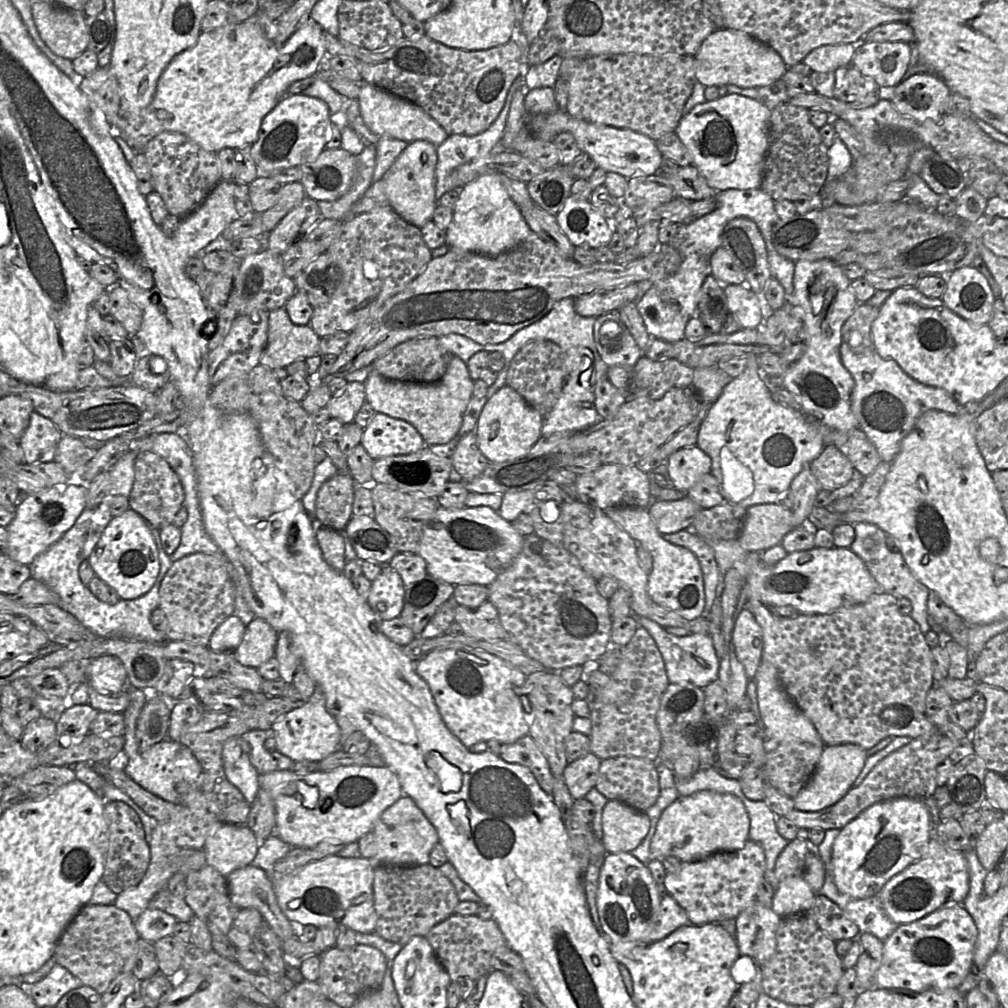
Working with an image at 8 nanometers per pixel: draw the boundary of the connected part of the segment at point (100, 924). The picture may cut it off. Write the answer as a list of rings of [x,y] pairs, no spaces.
[[[114,903],[85,904],[62,933],[53,957],[56,963],[78,977],[83,985],[90,986],[101,995],[116,976],[132,972],[139,939],[133,922],[131,917]]]

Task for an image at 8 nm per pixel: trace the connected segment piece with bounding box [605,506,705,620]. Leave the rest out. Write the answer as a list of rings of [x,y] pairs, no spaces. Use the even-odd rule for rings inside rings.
[[[613,506],[605,510],[606,515],[627,532],[638,545],[650,552],[653,567],[649,573],[647,593],[658,605],[677,613],[688,620],[704,615],[705,590],[700,563],[693,552],[685,547],[666,541],[657,530],[648,508]]]

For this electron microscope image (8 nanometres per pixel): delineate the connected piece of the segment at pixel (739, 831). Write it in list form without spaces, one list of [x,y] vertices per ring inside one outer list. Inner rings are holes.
[[[702,790],[679,796],[661,814],[650,845],[651,860],[674,856],[694,862],[715,853],[742,849],[749,840],[750,818],[741,799],[730,793]]]

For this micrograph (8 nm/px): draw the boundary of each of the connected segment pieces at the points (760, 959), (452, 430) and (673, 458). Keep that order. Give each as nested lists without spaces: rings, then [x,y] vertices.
[[[758,901],[742,911],[735,919],[735,939],[740,956],[749,957],[760,966],[766,963],[776,949],[776,930],[780,920],[772,908],[764,907]]]
[[[452,356],[443,377],[433,383],[389,380],[371,371],[364,383],[366,402],[379,413],[405,420],[412,424],[425,441],[425,445],[446,444],[458,433],[466,407],[472,398],[474,380],[467,364]]]
[[[698,446],[673,452],[666,460],[668,473],[676,489],[688,492],[702,475],[711,472],[711,458]]]

